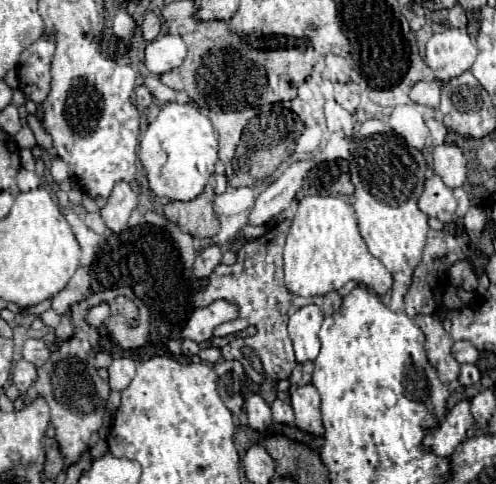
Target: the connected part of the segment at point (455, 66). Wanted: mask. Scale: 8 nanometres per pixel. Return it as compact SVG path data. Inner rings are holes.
M449 28L433 34L427 42L425 62L437 80L451 80L471 70L477 58L477 46L471 42L467 30Z

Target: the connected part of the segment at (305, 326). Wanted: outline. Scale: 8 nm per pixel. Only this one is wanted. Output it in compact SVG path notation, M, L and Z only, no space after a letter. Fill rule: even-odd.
M307 304L289 318L289 336L293 340L297 362L315 360L319 354L319 328L323 312L315 304Z

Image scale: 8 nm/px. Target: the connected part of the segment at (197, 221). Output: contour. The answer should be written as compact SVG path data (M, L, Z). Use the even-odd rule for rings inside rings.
M207 186L197 200L189 202L169 202L165 206L165 218L179 226L181 232L187 232L197 238L215 236L219 232L219 220L213 212L213 188Z

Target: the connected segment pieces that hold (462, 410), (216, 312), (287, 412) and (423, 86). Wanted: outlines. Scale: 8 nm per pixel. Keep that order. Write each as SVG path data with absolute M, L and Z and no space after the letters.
M461 400L455 404L455 408L447 414L445 422L437 428L429 430L423 438L425 452L433 452L441 458L447 458L453 454L453 450L465 440L467 430L473 426L473 416L469 410L469 402Z
M217 300L205 308L197 308L193 312L193 316L189 316L181 336L183 338L189 338L197 344L209 340L213 336L213 330L227 322L227 320L233 320L237 316L237 306L225 302L225 300Z
M277 398L277 400L271 404L271 410L273 410L273 418L275 418L277 422L281 422L281 424L289 424L289 426L295 424L291 404L287 404L287 402L283 402L283 400Z
M437 80L433 82L417 82L411 88L411 100L423 106L431 106L437 108L439 106L439 92L441 92L441 84Z

